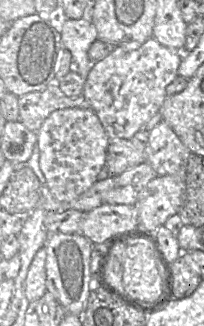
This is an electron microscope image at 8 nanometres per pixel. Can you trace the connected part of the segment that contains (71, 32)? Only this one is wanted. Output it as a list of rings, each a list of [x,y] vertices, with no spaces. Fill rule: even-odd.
[[[56,17],[56,30],[61,34],[63,47],[72,55],[71,70],[76,71],[85,81],[94,62],[89,58],[88,51],[97,37],[97,30],[89,17],[68,19]]]

